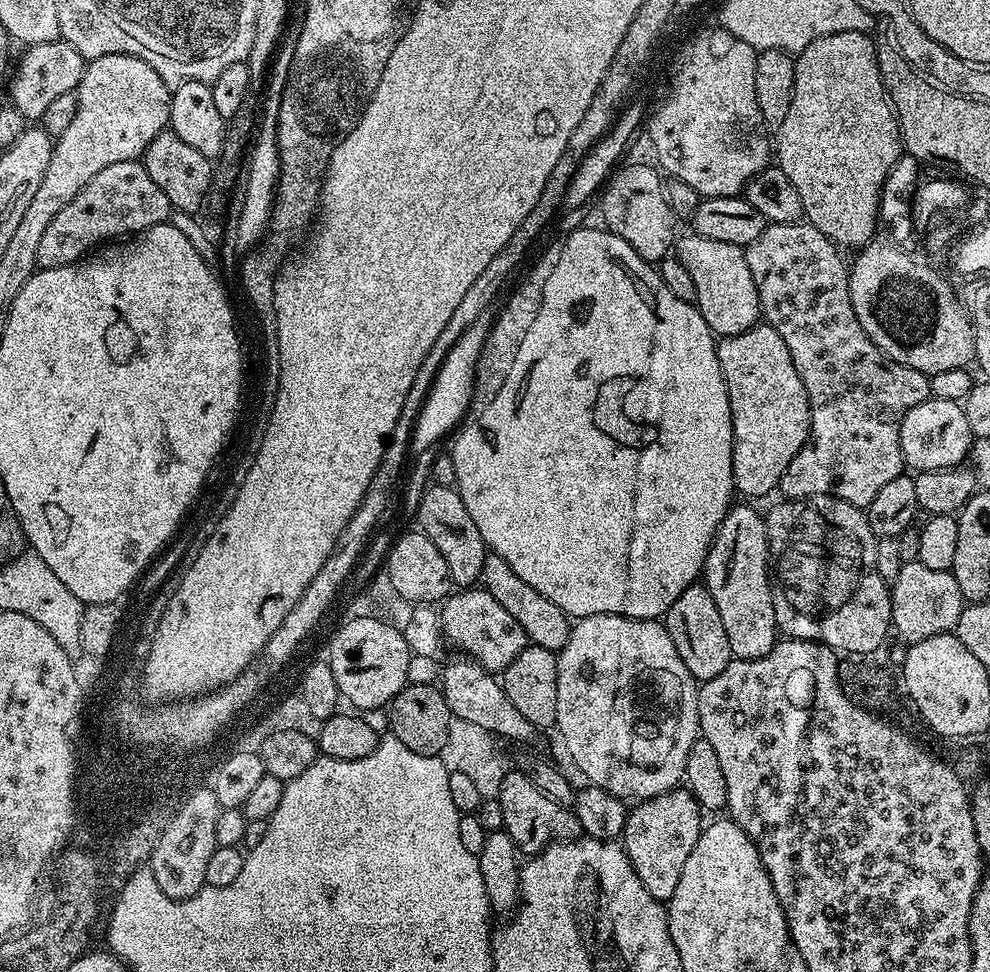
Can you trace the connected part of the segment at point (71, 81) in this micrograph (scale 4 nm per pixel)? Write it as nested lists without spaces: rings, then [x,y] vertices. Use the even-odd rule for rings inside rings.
[[[63,40],[31,45],[25,52],[27,53],[21,58],[17,68],[15,65],[8,82],[12,96],[11,103],[24,115],[25,119],[32,120],[32,118],[36,118],[38,120],[44,116],[46,108],[54,102],[55,98],[58,98],[61,94],[75,91],[84,73],[86,60]]]

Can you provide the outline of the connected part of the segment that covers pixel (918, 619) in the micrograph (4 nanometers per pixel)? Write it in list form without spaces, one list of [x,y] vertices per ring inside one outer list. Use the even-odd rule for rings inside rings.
[[[920,560],[903,564],[898,570],[898,578],[890,586],[892,593],[892,628],[907,642],[925,640],[943,632],[955,629],[966,601],[958,582],[954,582],[951,572],[930,570],[922,566]]]

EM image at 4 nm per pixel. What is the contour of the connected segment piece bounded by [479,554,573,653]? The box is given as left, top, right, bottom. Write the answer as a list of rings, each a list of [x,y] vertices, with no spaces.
[[[495,554],[485,555],[479,583],[485,592],[492,595],[494,602],[502,602],[502,606],[506,606],[506,611],[518,621],[518,626],[522,626],[522,630],[528,635],[529,644],[537,644],[555,653],[559,653],[560,649],[566,646],[572,633],[573,621],[561,608],[554,606],[550,598],[542,598],[542,594],[534,590],[534,586],[522,582],[522,578],[518,578],[518,574],[510,570],[510,562],[506,562],[506,558]]]

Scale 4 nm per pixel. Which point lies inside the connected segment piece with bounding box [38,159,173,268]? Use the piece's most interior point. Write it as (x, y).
(123, 198)

